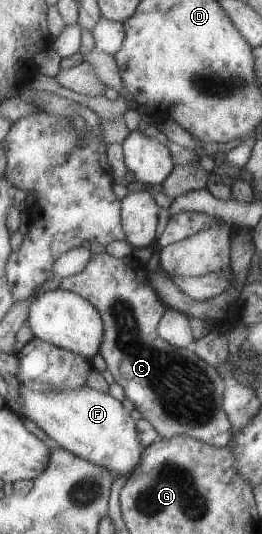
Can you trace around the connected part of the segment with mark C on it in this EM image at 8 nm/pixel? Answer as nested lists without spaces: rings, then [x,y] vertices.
[[[105,252],[96,255],[92,253],[80,273],[60,279],[58,289],[80,295],[96,309],[103,324],[98,354],[106,362],[106,368],[112,374],[114,382],[122,387],[125,397],[134,404],[140,417],[154,428],[160,438],[172,439],[176,435],[184,435],[212,447],[224,447],[229,444],[230,431],[233,429],[222,408],[225,381],[222,381],[212,365],[199,359],[191,347],[176,349],[156,335],[156,325],[166,307],[148,285],[147,273],[145,265],[133,256],[120,259]]]

